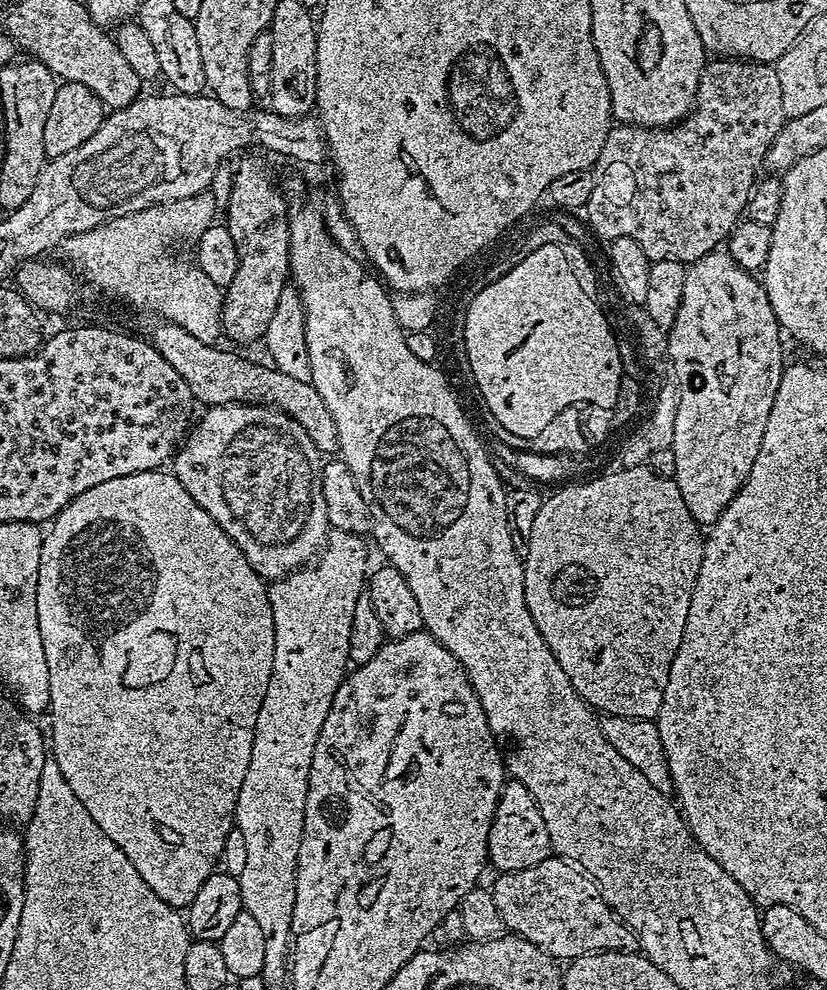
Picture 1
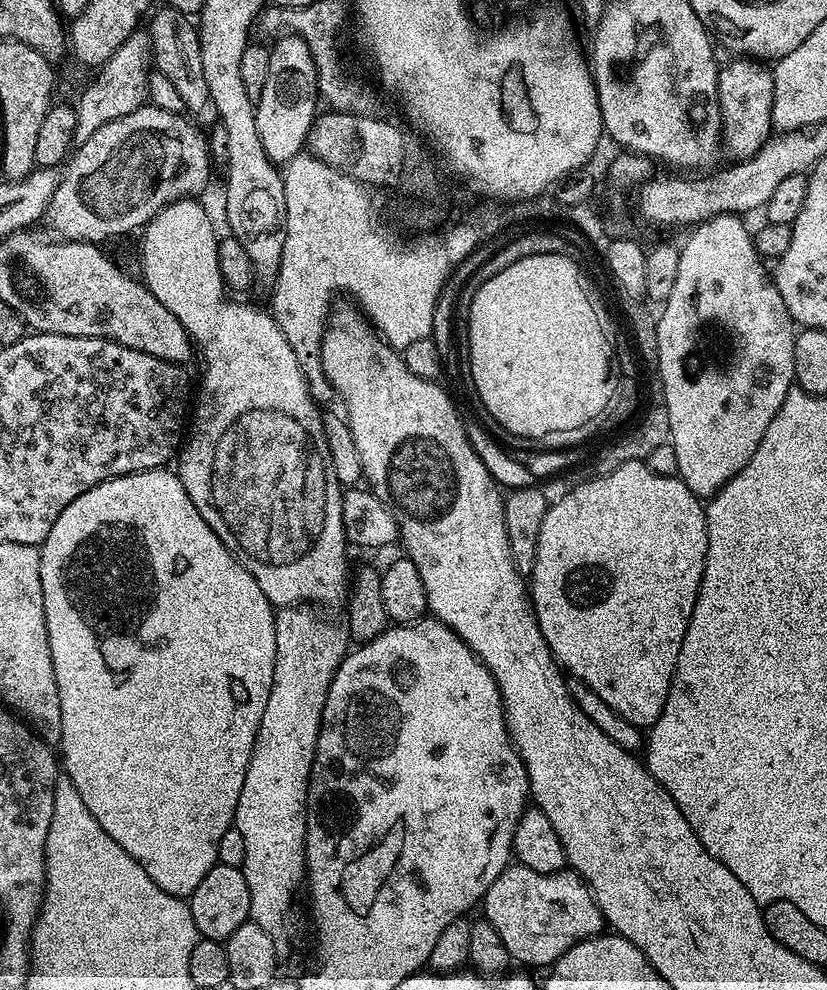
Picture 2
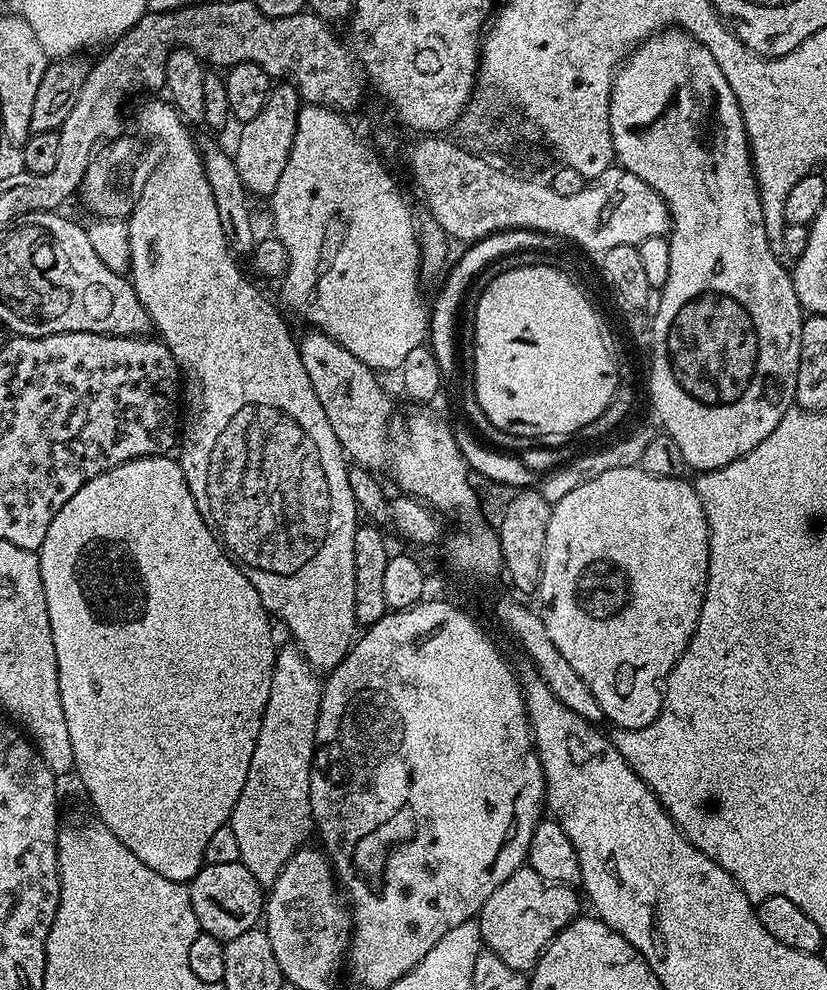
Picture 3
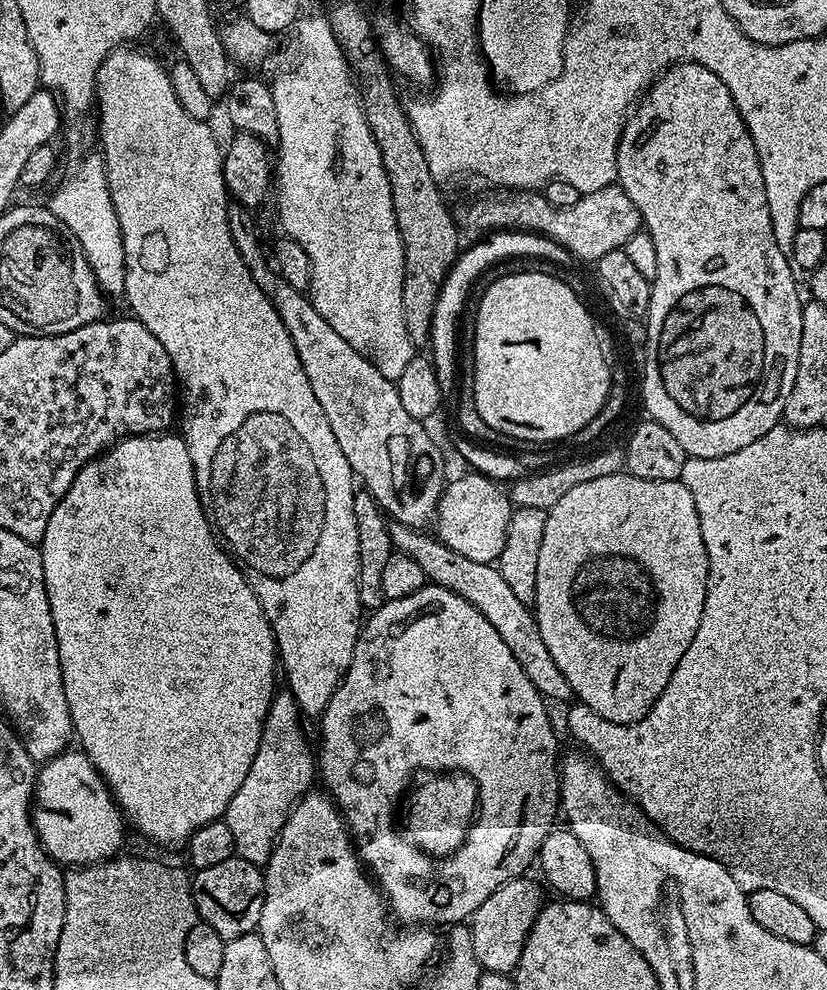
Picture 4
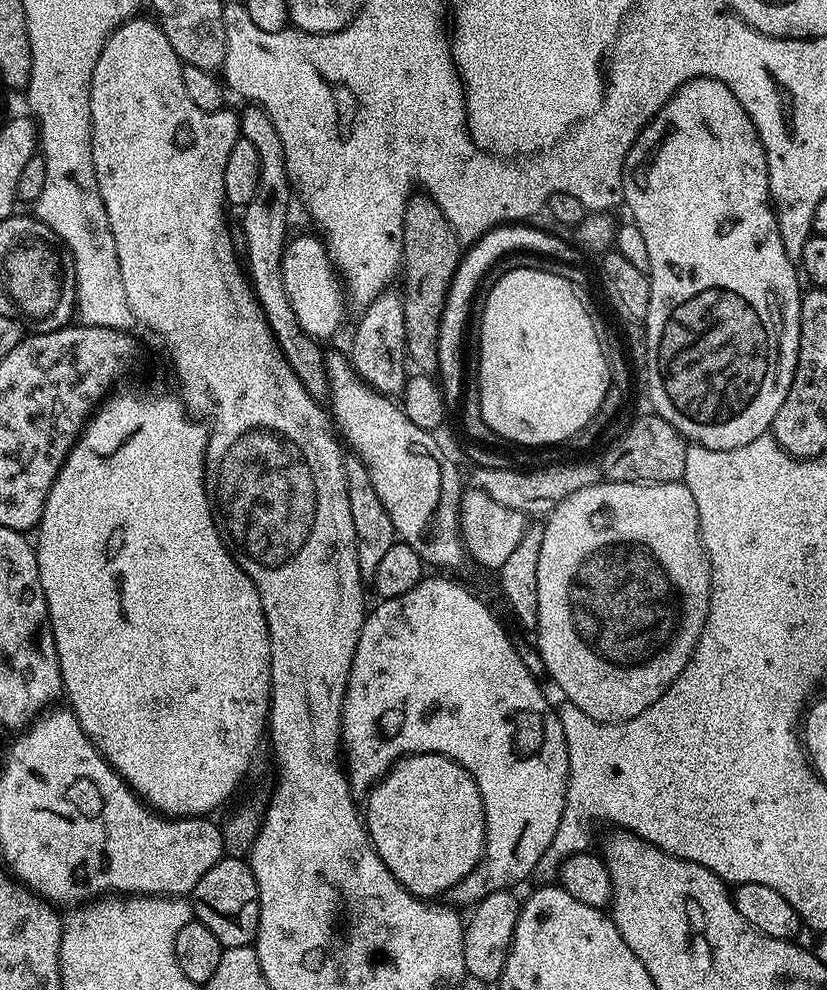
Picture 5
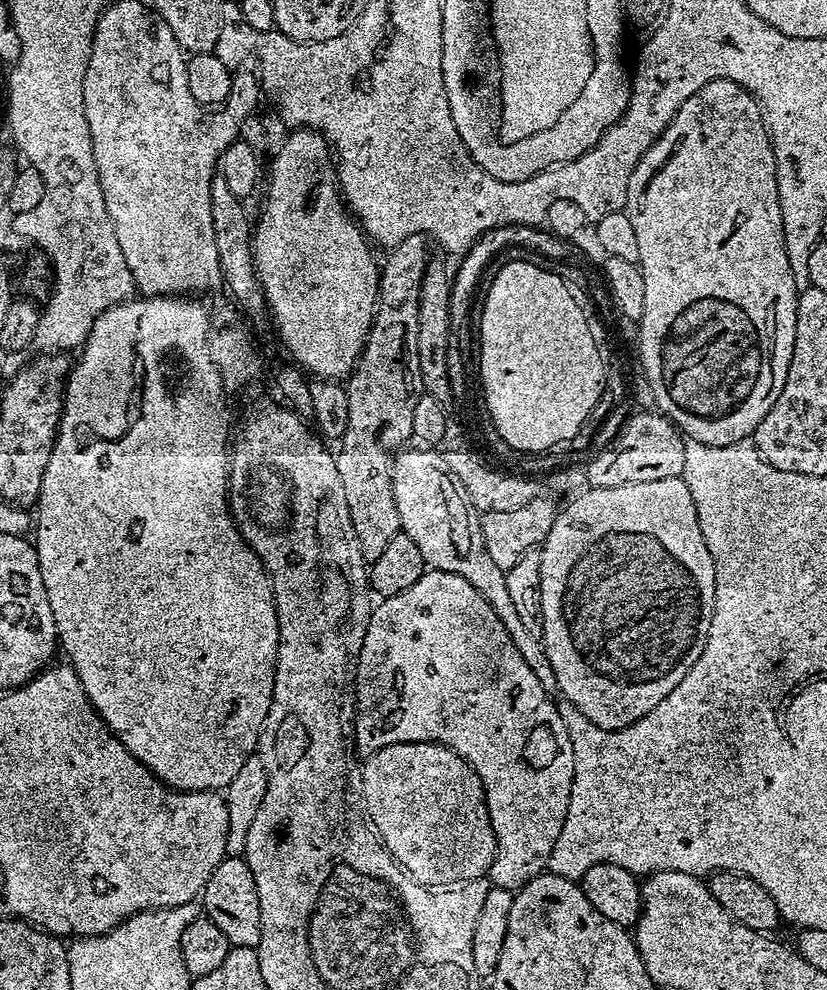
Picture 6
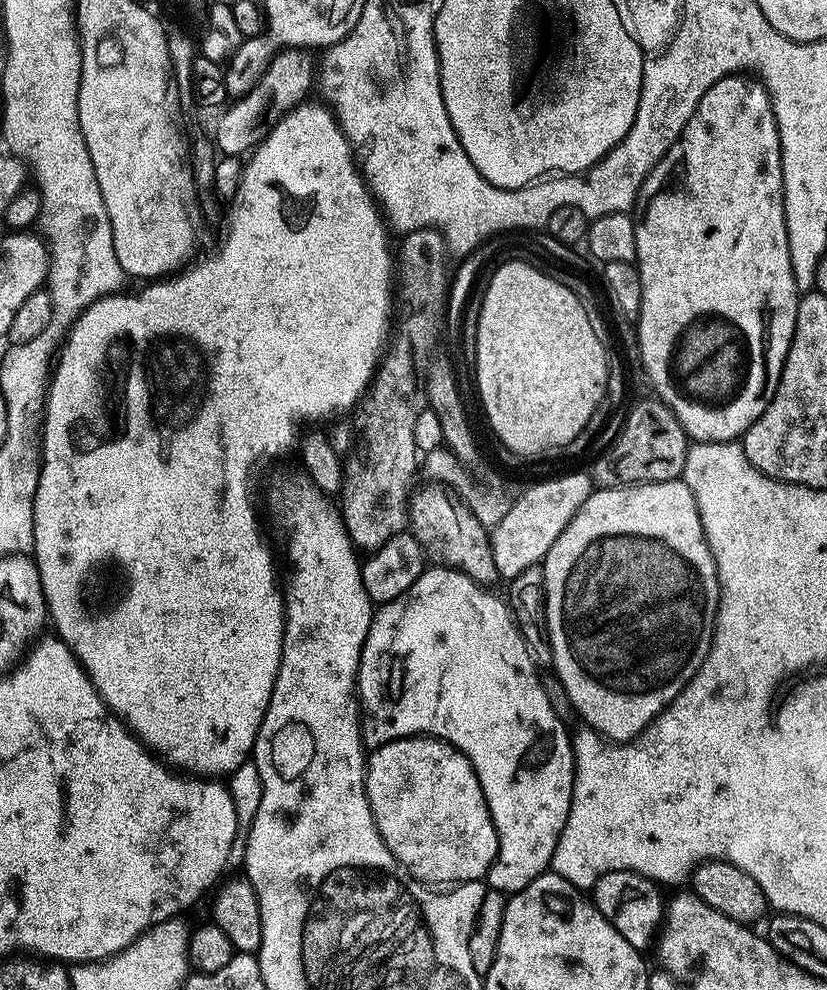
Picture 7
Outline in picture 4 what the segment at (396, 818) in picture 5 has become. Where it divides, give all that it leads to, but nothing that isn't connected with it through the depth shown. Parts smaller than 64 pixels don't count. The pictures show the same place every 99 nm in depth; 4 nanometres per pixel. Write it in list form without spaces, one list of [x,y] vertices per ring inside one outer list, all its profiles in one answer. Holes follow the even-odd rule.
[[[432,774],[421,780],[424,781],[420,785],[417,783],[407,793],[408,813],[405,816],[403,813],[402,816],[403,831],[406,833],[407,839],[411,840],[413,846],[420,849],[421,852],[433,858],[451,856],[453,852],[460,849],[462,842],[468,837],[468,829],[472,827],[474,817],[478,812],[476,781],[463,774]]]

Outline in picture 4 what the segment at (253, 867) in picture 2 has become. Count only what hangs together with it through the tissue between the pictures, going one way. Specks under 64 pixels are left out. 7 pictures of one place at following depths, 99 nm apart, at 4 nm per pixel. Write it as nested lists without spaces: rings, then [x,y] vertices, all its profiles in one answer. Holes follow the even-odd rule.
[[[284,690],[282,694],[273,695],[272,705],[268,711],[268,717],[264,719],[264,733],[258,746],[258,754],[254,754],[254,762],[250,766],[250,774],[246,774],[246,782],[238,786],[238,794],[230,802],[230,806],[223,814],[223,821],[228,825],[228,835],[234,845],[235,855],[246,858],[246,862],[259,864],[261,866],[268,863],[272,848],[276,844],[276,839],[280,837],[280,831],[284,825],[284,820],[291,812],[293,804],[309,791],[308,784],[314,780],[314,756],[308,753],[308,744],[304,741],[304,732],[300,729],[302,713],[296,704],[296,699],[292,693]]]

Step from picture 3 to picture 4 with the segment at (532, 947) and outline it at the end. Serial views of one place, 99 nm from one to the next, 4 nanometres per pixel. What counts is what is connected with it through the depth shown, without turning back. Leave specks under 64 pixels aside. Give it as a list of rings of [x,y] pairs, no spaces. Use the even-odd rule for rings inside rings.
[[[528,879],[506,882],[498,890],[494,890],[494,894],[490,894],[490,898],[486,898],[486,902],[482,902],[482,906],[478,906],[478,910],[472,915],[470,927],[474,954],[483,971],[505,974],[516,971],[516,963],[524,949],[524,939],[528,937],[528,932],[542,909],[540,888]]]

